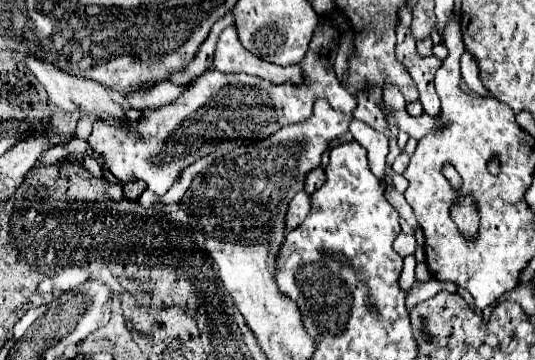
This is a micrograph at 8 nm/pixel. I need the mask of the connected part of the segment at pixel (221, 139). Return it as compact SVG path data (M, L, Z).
M319 22L309 52L301 60L305 86L269 84L249 74L223 74L211 68L197 76L177 100L159 108L141 110L143 116L137 122L129 122L125 128L105 122L93 124L89 146L103 158L103 170L109 170L117 180L141 180L147 184L147 190L163 196L195 160L223 148L231 150L247 142L269 138L283 126L307 120L317 98L329 100L335 110L353 112L357 100L339 84L335 72L329 70L335 60L337 42L339 32L331 22Z

